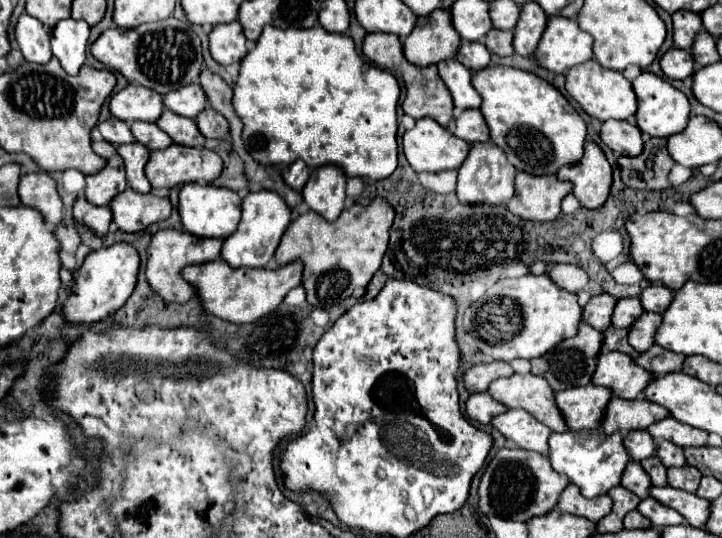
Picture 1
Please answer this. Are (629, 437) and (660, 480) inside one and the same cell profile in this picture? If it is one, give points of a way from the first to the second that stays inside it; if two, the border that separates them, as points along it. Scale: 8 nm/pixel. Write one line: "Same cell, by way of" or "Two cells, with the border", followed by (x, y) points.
Two cells, with the border (640, 463), (642, 460), (645, 460), (646, 458), (655, 455)

